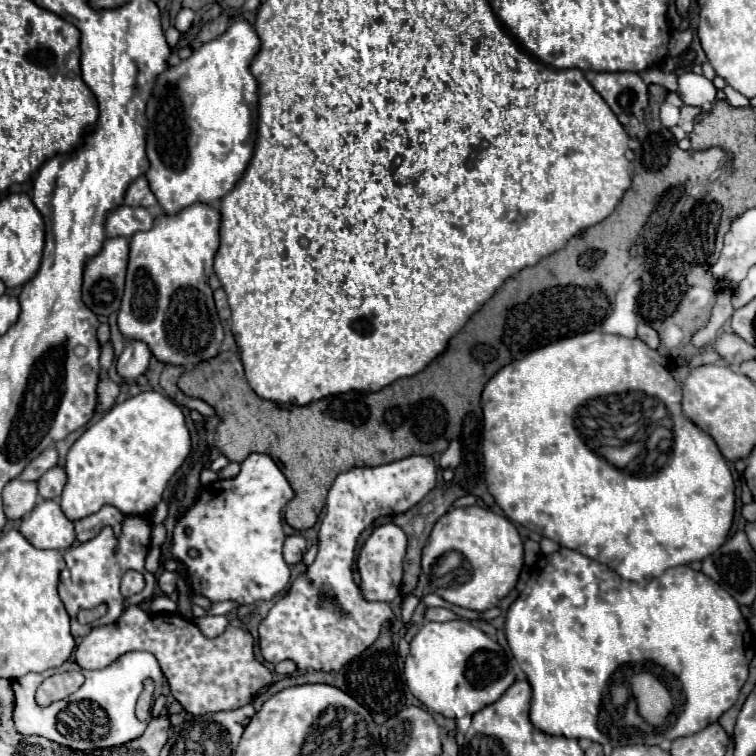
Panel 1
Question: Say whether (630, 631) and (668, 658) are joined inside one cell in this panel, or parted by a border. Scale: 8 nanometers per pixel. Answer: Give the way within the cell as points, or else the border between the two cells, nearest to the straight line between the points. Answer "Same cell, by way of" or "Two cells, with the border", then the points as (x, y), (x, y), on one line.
Same cell, by way of (647, 645)

